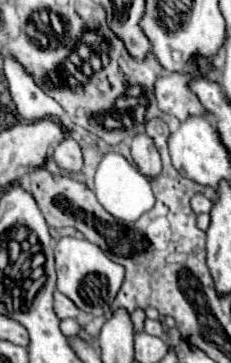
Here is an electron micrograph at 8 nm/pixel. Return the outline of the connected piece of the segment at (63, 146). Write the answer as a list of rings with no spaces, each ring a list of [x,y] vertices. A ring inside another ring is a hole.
[[[66,139],[54,151],[54,161],[66,173],[80,173],[82,171],[82,149],[74,139]]]

